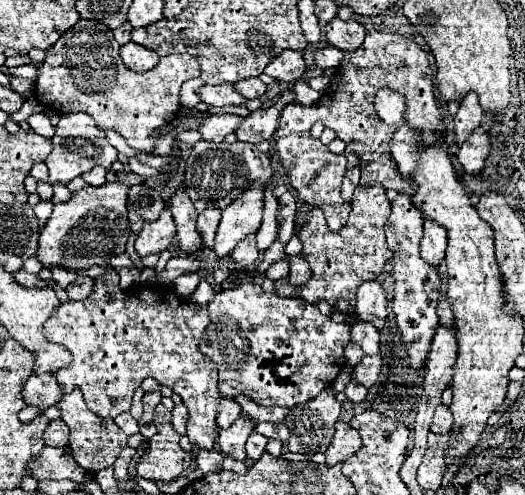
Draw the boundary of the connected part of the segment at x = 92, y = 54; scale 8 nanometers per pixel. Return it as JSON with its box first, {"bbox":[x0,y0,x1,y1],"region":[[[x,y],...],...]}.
{"bbox":[36,20,200,152],"region":[[[80,20],[58,40],[50,50],[46,50],[44,62],[38,66],[38,80],[36,80],[36,98],[42,106],[56,110],[56,112],[86,112],[94,118],[98,128],[110,128],[124,136],[126,144],[138,152],[152,152],[156,142],[160,140],[160,128],[170,124],[180,112],[180,86],[200,76],[200,62],[190,54],[170,54],[160,58],[160,62],[142,74],[130,72],[122,58],[120,58],[120,44],[114,40],[110,28],[102,26],[96,20]]]}

